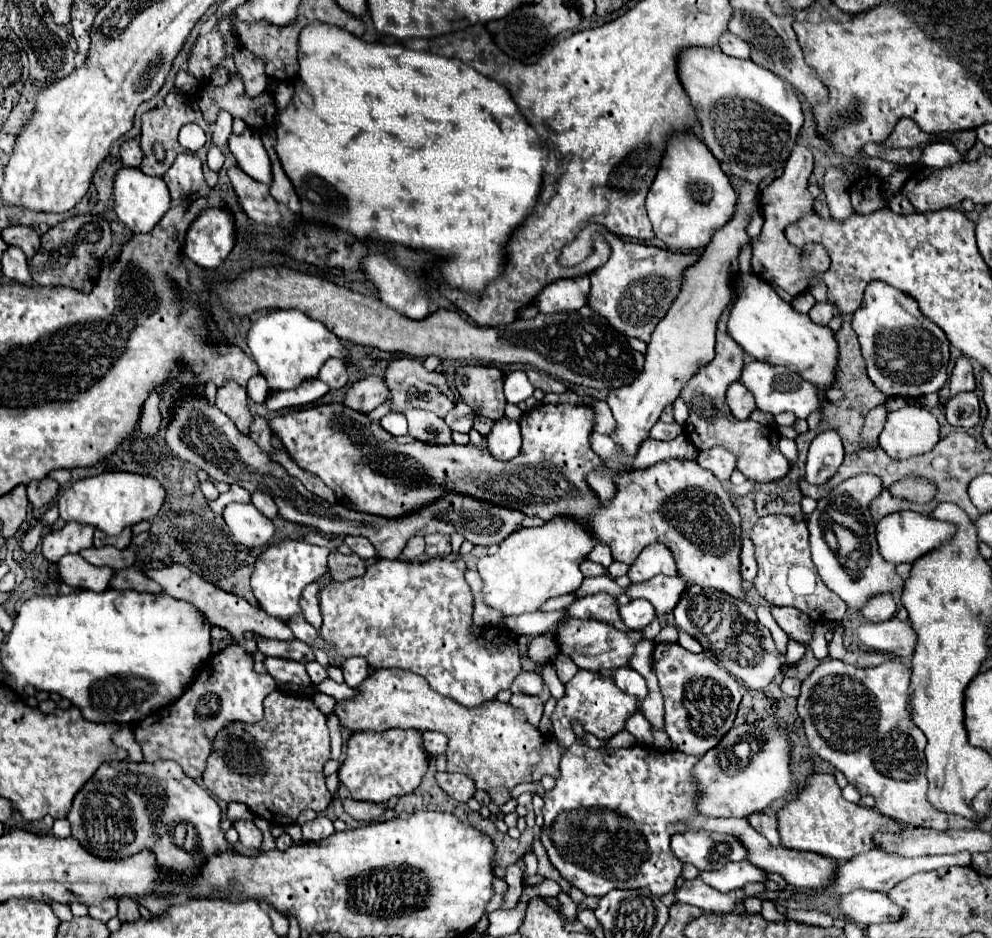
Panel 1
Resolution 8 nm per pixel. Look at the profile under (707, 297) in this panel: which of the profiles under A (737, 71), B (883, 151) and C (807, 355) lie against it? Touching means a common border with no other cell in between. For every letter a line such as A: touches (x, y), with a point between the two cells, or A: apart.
A: touches (751, 181)
B: apart
C: touches (732, 287)

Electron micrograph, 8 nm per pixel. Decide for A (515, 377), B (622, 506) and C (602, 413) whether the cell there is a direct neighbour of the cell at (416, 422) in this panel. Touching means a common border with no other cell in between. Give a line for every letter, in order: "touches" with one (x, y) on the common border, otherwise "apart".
A: apart
B: touches (429, 443)
C: apart

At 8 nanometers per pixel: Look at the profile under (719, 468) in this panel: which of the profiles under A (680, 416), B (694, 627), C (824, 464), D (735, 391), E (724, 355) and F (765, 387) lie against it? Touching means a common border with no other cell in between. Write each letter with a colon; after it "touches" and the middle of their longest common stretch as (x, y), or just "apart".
A: apart
B: apart
C: apart
D: apart
E: touches (724, 448)
F: apart

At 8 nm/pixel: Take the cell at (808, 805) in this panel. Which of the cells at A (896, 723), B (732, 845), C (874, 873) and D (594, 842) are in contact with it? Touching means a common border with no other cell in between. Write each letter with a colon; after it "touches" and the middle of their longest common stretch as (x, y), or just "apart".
A: touches (887, 815)
B: apart
C: touches (856, 854)
D: touches (810, 851)

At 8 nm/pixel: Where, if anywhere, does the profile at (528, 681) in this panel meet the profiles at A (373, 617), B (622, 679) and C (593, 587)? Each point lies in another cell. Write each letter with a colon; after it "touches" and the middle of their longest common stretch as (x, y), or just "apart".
A: touches (514, 679)
B: apart
C: apart

